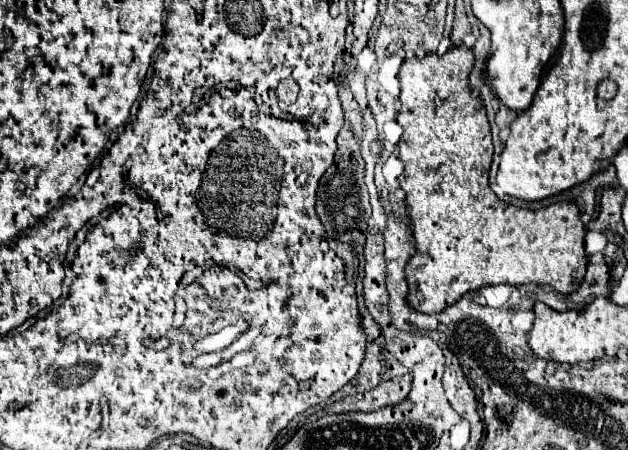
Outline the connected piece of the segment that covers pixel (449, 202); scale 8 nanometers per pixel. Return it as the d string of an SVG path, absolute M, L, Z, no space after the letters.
M457 46L447 50L443 56L437 54L429 54L425 58L411 58L405 60L401 70L399 70L399 82L401 82L401 112L397 116L397 122L403 126L403 136L399 140L399 160L405 164L405 172L399 176L399 184L407 194L407 204L409 204L409 218L411 218L411 228L413 228L413 238L415 238L415 254L409 260L409 268L415 270L417 276L417 292L419 292L419 306L417 310L423 314L435 314L445 310L447 306L455 304L459 298L463 298L467 292L477 292L485 286L499 286L499 284L511 284L511 286L519 286L519 284L541 284L541 286L551 286L555 292L559 294L569 294L575 292L585 276L585 268L587 268L587 256L585 256L585 244L583 244L583 236L585 236L585 226L581 222L579 216L579 208L573 202L557 202L551 204L549 208L541 208L537 212L533 210L521 210L515 206L507 206L505 202L501 202L493 190L489 188L489 168L491 168L491 156L493 156L493 140L491 140L491 132L489 132L489 122L485 116L485 108L483 104L471 96L469 90L469 72L475 64L475 56L467 46Z

